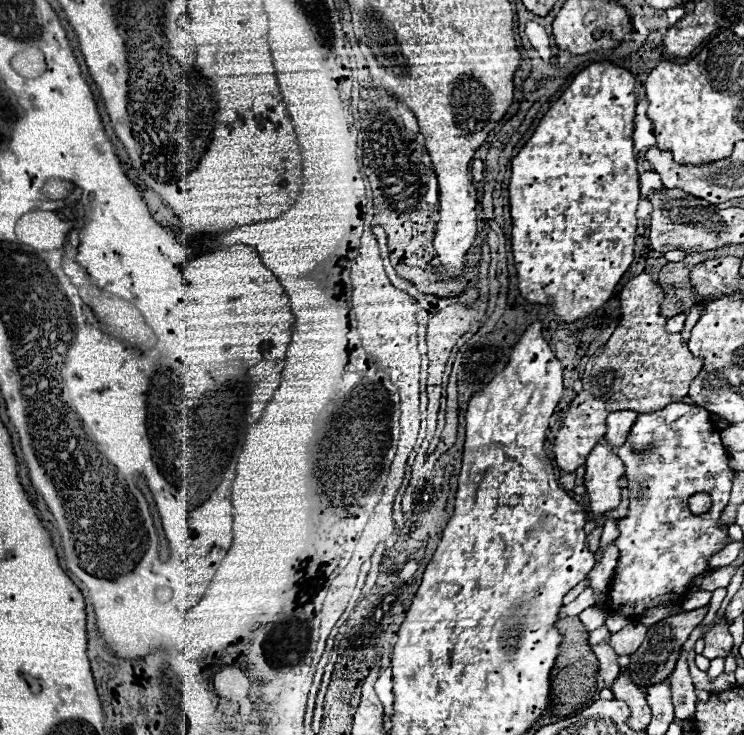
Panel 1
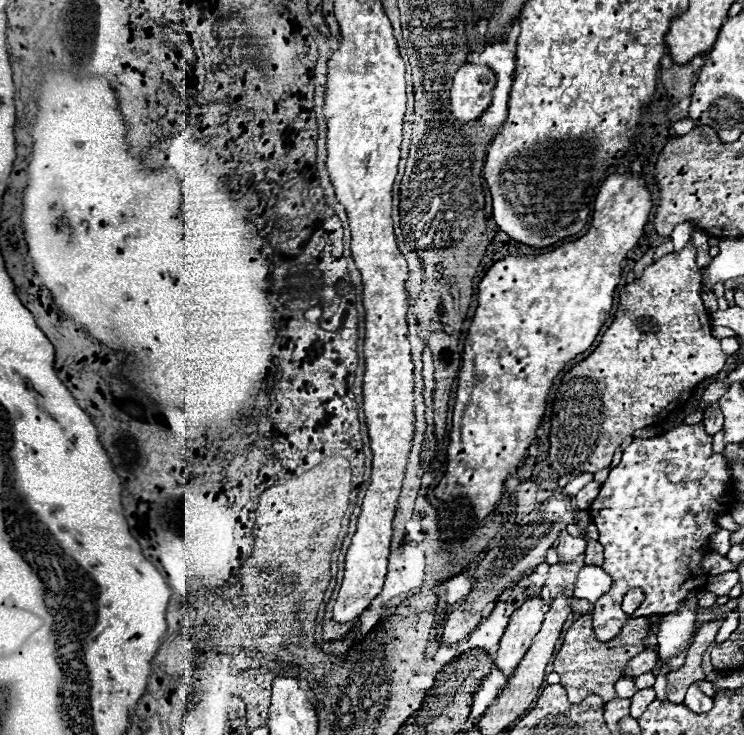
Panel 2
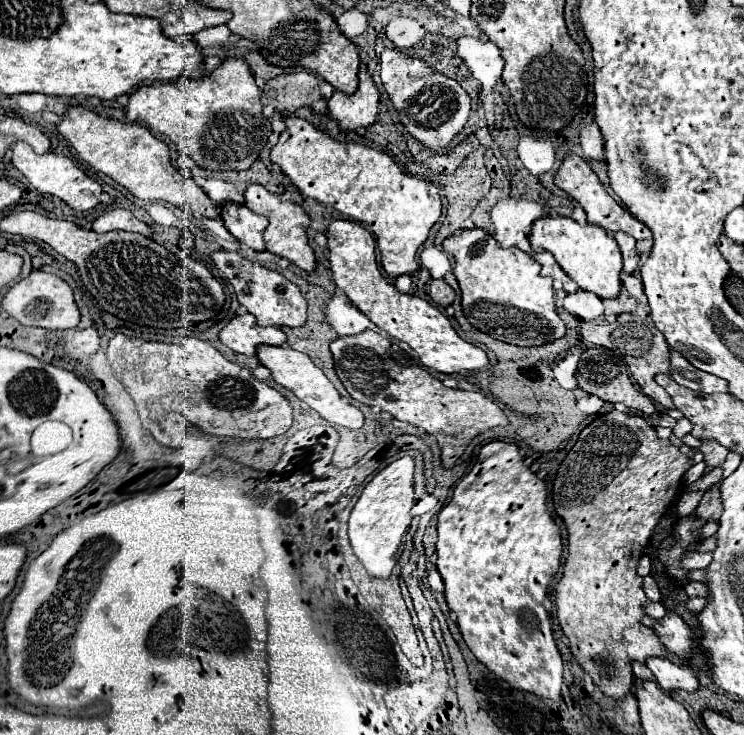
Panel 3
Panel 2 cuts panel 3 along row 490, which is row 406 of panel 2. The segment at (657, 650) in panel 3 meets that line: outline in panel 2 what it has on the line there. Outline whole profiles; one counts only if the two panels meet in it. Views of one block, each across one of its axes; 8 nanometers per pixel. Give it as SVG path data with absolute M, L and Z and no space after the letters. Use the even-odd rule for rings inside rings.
M688 242L682 250L678 252L672 252L672 254L666 254L658 260L654 260L654 264L646 266L642 276L636 278L640 282L632 282L628 286L624 286L618 294L618 304L616 304L616 316L610 324L610 328L604 332L602 336L602 342L596 346L596 350L586 358L582 360L580 364L576 364L562 380L560 388L558 388L558 398L554 400L554 406L552 406L552 420L550 420L550 452L548 452L548 460L550 460L550 466L558 472L558 474L582 474L582 472L596 472L596 470L602 470L602 468L608 468L610 462L612 462L612 454L616 448L620 448L620 444L632 436L636 430L642 430L646 426L652 426L656 422L660 422L662 418L666 418L674 408L682 406L684 402L690 400L692 396L692 390L708 376L712 374L718 374L722 370L722 366L726 364L728 358L722 348L720 348L720 342L718 338L712 336L712 330L710 330L710 316L706 312L706 308L702 306L702 300L700 300L700 278L698 278L698 268L696 268L696 248L692 242Z

